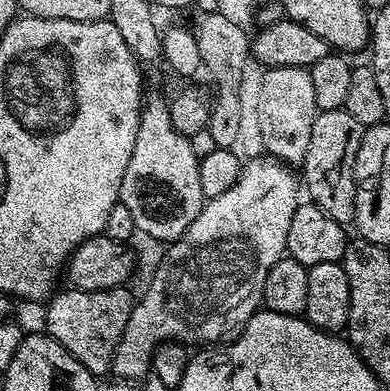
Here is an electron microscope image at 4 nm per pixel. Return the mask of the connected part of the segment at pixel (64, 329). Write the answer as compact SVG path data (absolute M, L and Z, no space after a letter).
M117 286L111 290L65 289L59 289L45 303L45 333L55 338L73 358L80 360L80 364L84 364L84 368L88 368L90 374L109 375L114 353L120 344L120 336L124 336L124 328L128 324L131 312L134 311L135 299L130 298L126 286Z

